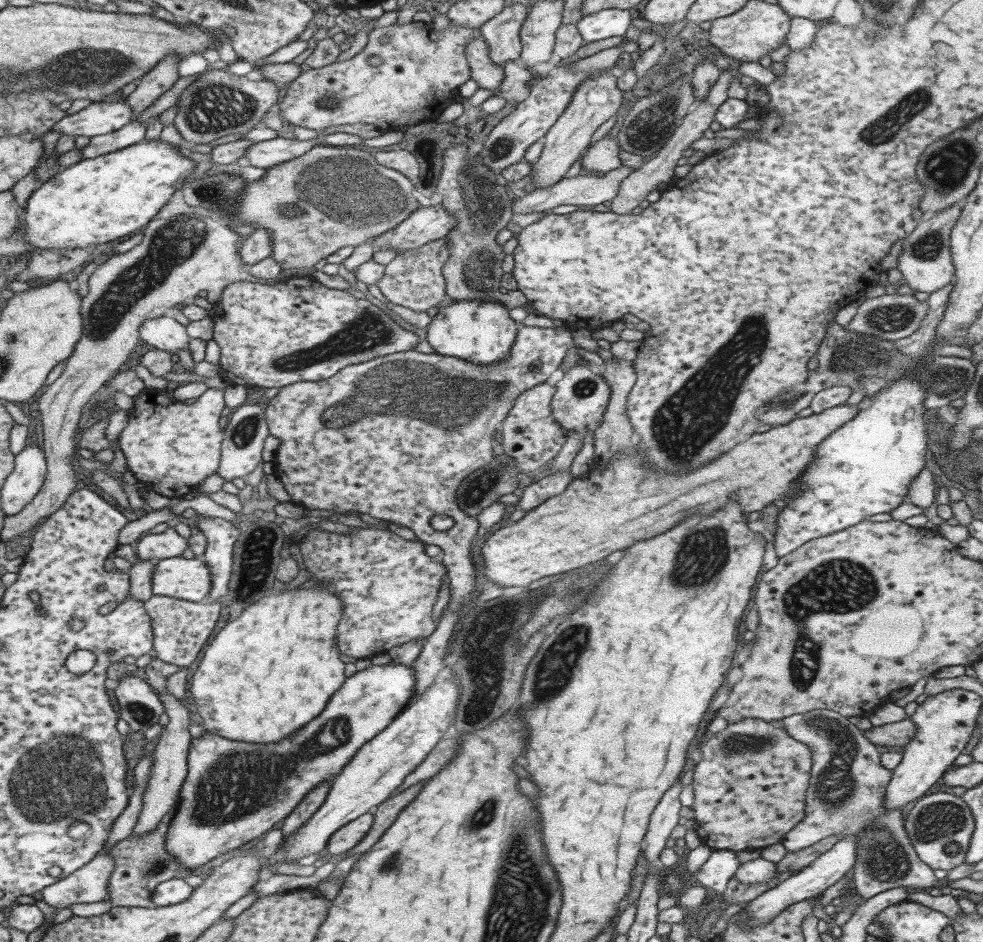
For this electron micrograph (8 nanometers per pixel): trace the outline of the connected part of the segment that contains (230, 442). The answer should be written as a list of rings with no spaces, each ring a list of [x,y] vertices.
[[[243,404],[235,408],[228,417],[225,429],[225,437],[221,444],[221,457],[217,472],[226,481],[233,478],[242,478],[258,468],[258,464],[263,462],[262,449],[264,440],[270,436],[268,423],[266,420],[265,408],[259,404]]]

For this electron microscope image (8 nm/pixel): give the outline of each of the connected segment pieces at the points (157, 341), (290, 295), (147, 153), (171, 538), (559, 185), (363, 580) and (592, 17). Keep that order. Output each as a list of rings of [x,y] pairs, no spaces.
[[[164,315],[147,320],[139,328],[139,332],[140,341],[150,344],[153,348],[165,350],[171,354],[189,349],[191,338],[185,326],[174,318]]]
[[[288,276],[271,282],[250,280],[230,283],[222,291],[219,301],[213,305],[212,319],[214,321],[212,340],[220,347],[220,375],[229,386],[236,386],[238,384],[249,387],[260,386],[261,388],[281,389],[283,386],[300,381],[318,382],[332,377],[333,374],[342,370],[345,366],[368,362],[374,358],[384,357],[388,354],[406,352],[415,349],[420,342],[418,335],[402,328],[394,319],[388,317],[388,314],[384,310],[381,310],[378,306],[368,301],[368,299],[358,299],[350,293],[346,293],[346,291],[328,288],[316,281],[312,276]]]
[[[160,140],[140,142],[114,153],[97,158],[83,159],[69,168],[62,169],[28,198],[23,212],[20,230],[27,244],[44,250],[84,248],[89,244],[104,244],[122,236],[133,235],[154,219],[162,206],[172,198],[172,194],[181,189],[184,179],[194,171],[195,163],[183,157],[179,150]]]
[[[172,527],[162,533],[144,534],[136,543],[137,557],[148,561],[182,557],[184,550],[189,548],[189,540]]]
[[[622,165],[620,168],[604,173],[603,176],[577,175],[568,179],[563,178],[551,187],[534,189],[524,197],[514,200],[512,203],[513,214],[528,215],[529,213],[550,212],[556,206],[573,204],[574,206],[596,206],[602,207],[603,202],[611,201],[620,190],[620,185],[629,174],[635,171],[634,167]]]
[[[368,526],[366,530],[362,529],[350,536],[332,534],[319,528],[304,538],[299,548],[306,570],[314,574],[316,580],[322,580],[322,588],[332,588],[332,592],[336,592],[344,602],[342,622],[338,624],[338,646],[342,654],[356,659],[371,658],[388,652],[394,646],[415,640],[418,636],[430,636],[436,630],[436,623],[432,621],[433,606],[442,588],[442,580],[448,577],[448,571],[440,557],[430,558],[426,554],[425,545],[419,539],[412,542],[389,529],[372,529]]]
[[[607,8],[583,16],[576,25],[578,32],[583,36],[585,44],[604,40],[610,36],[623,36],[628,32],[632,18],[628,10]]]

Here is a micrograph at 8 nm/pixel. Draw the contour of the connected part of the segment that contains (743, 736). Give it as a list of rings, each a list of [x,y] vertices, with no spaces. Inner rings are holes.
[[[743,718],[728,723],[724,730],[702,744],[703,757],[696,763],[691,785],[694,790],[695,832],[701,843],[714,850],[738,852],[764,849],[780,843],[787,833],[804,818],[805,794],[813,775],[813,752],[803,742],[792,738],[774,722],[759,718]]]

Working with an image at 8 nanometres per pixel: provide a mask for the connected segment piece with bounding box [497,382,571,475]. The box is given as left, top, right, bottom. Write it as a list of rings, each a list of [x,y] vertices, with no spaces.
[[[546,382],[526,389],[517,397],[497,430],[504,454],[508,454],[516,461],[520,474],[531,475],[533,471],[544,467],[544,464],[550,462],[561,451],[571,434],[553,417],[551,402],[554,391],[555,386]]]

